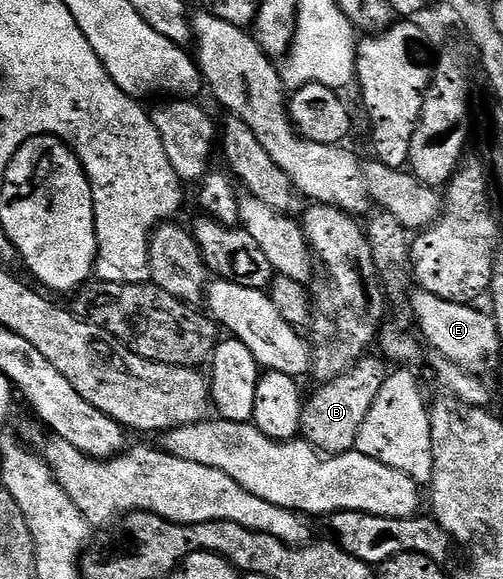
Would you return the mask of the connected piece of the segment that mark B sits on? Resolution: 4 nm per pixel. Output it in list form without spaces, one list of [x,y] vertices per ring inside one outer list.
[[[361,357],[354,368],[338,375],[338,379],[323,382],[316,387],[320,389],[313,391],[312,398],[303,402],[299,436],[321,453],[331,455],[355,450],[358,431],[362,431],[362,423],[366,423],[366,415],[370,415],[370,407],[374,407],[374,399],[378,399],[378,391],[382,391],[386,376],[385,362],[376,357]]]

